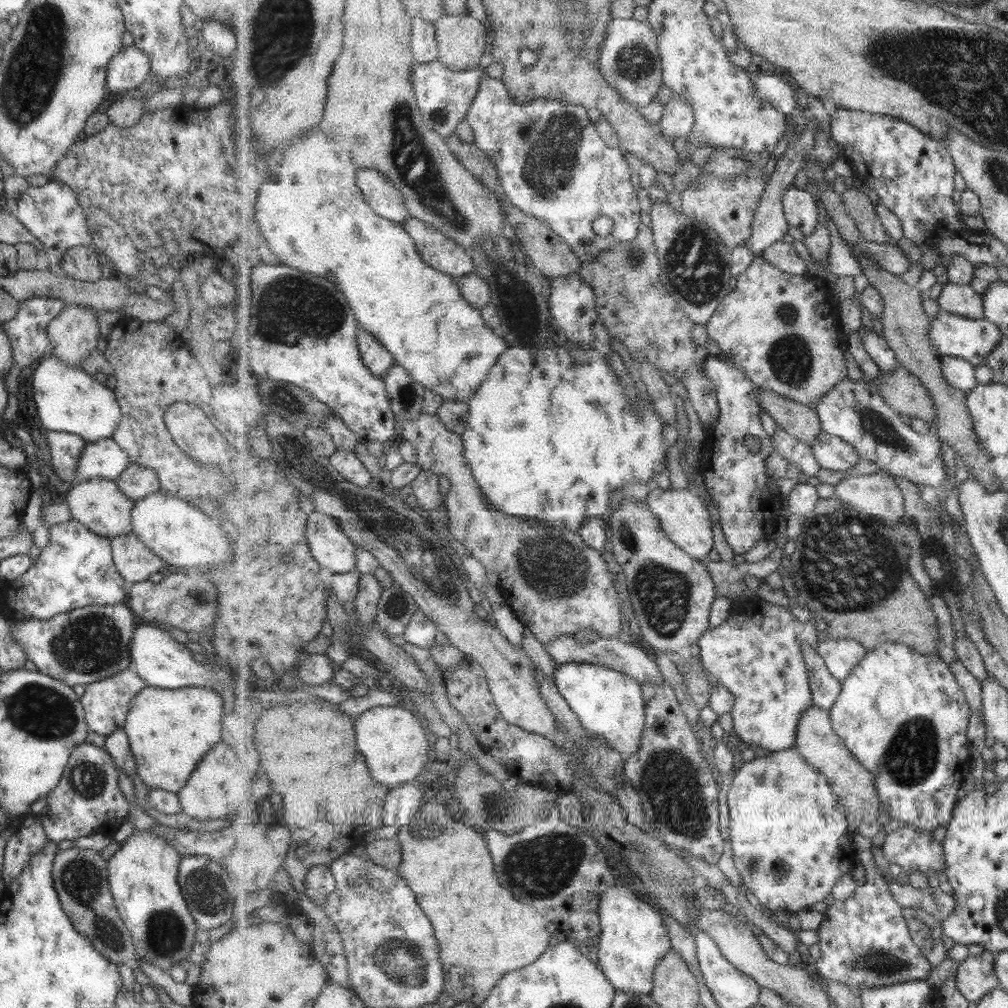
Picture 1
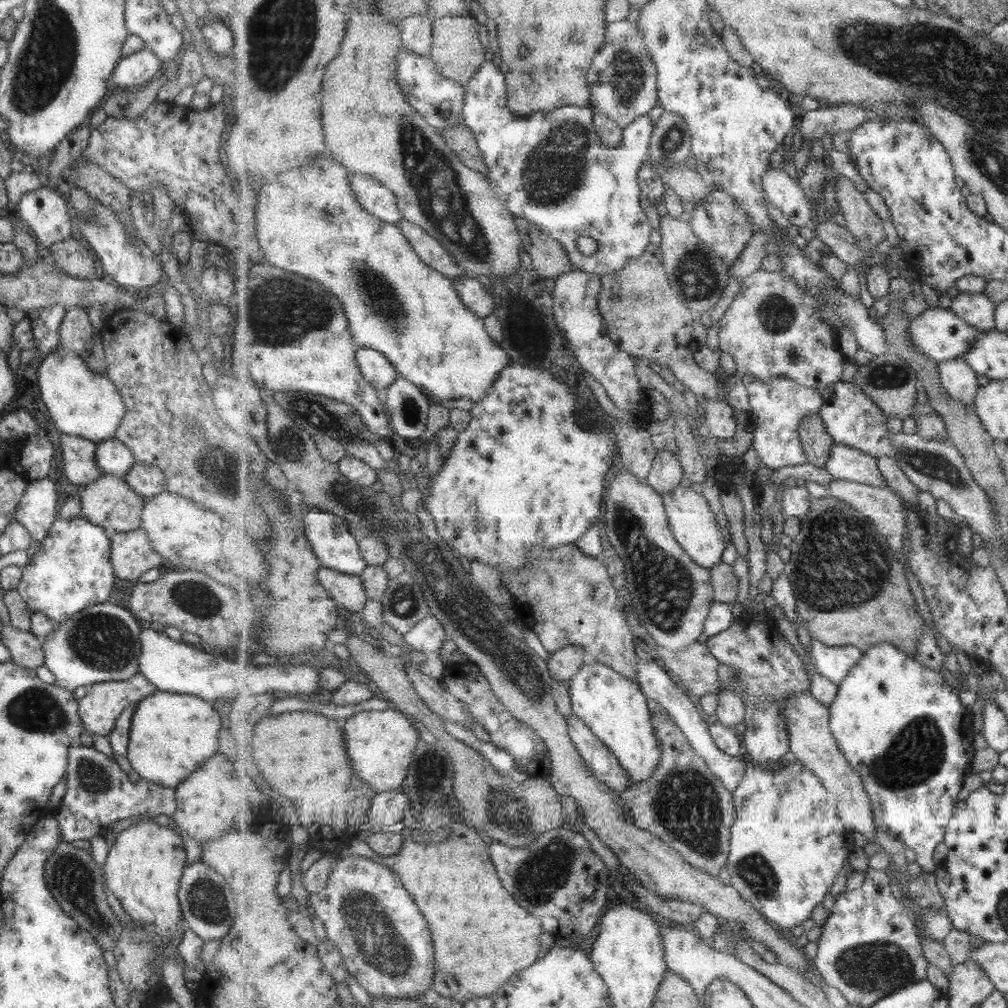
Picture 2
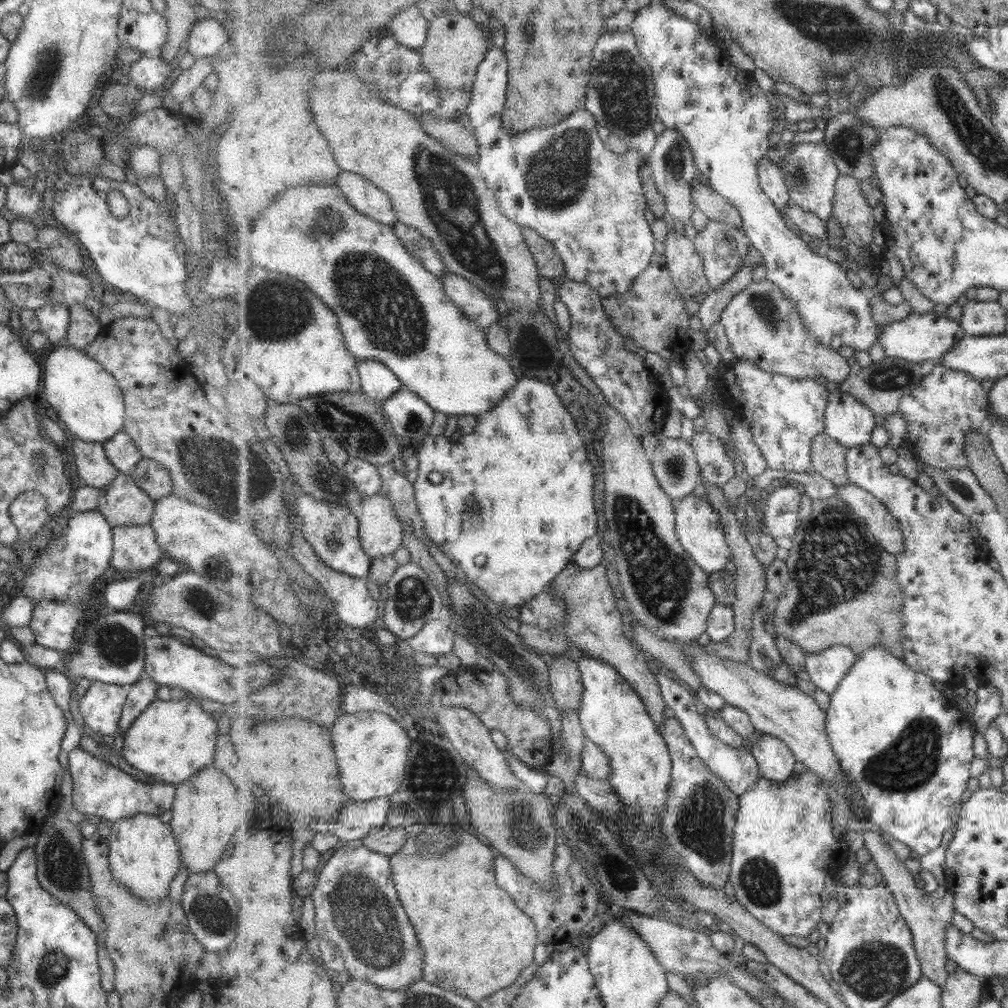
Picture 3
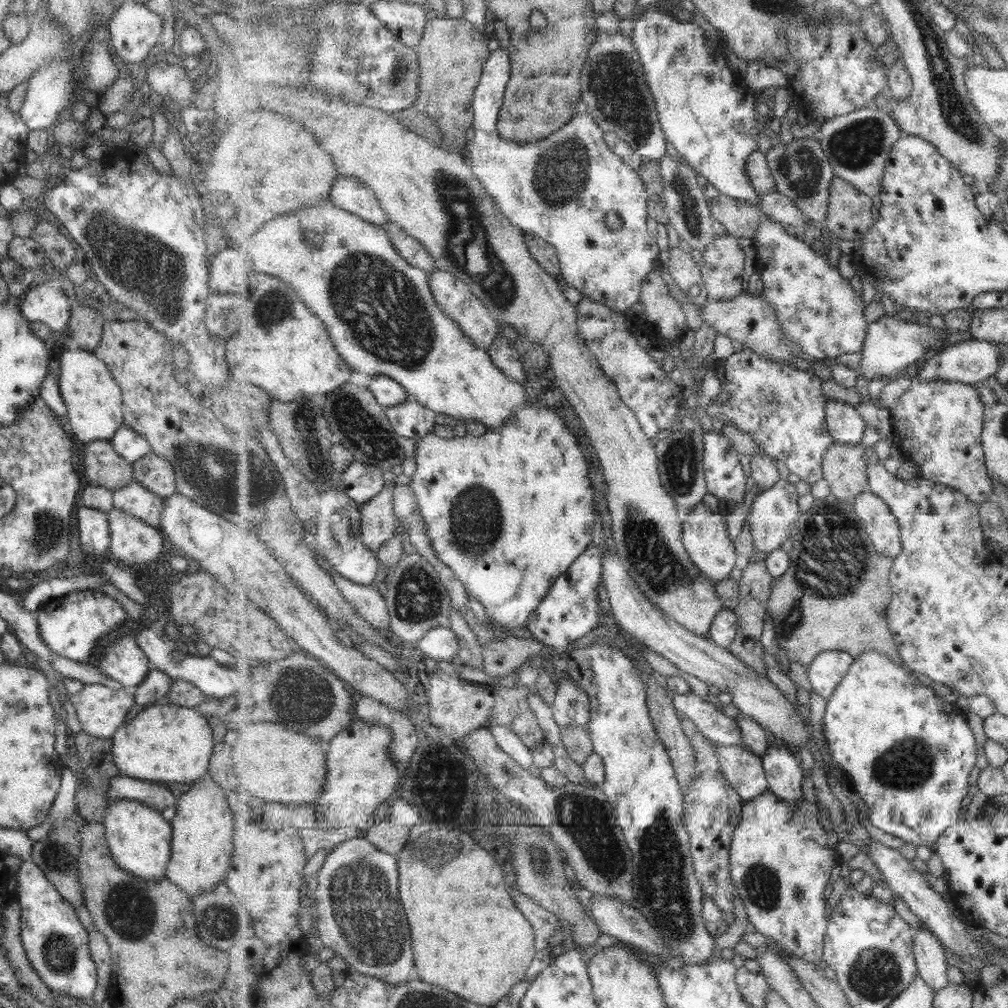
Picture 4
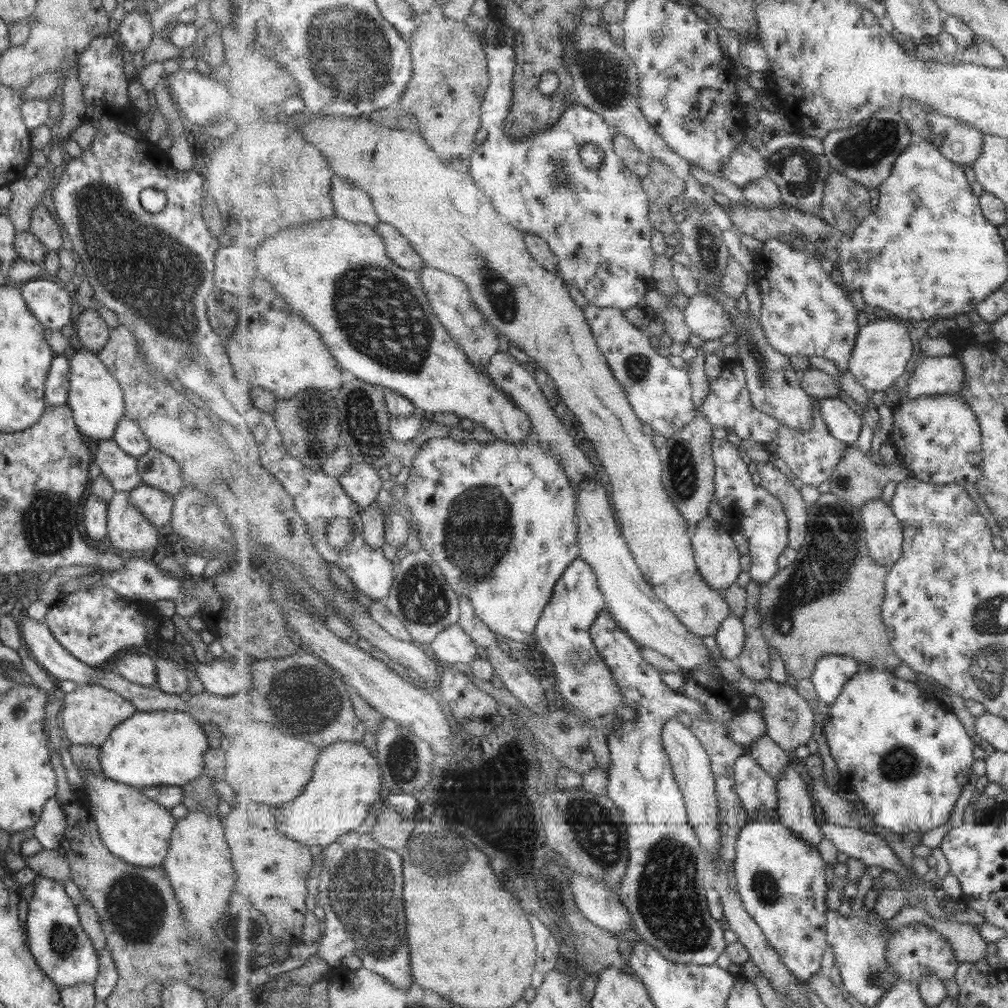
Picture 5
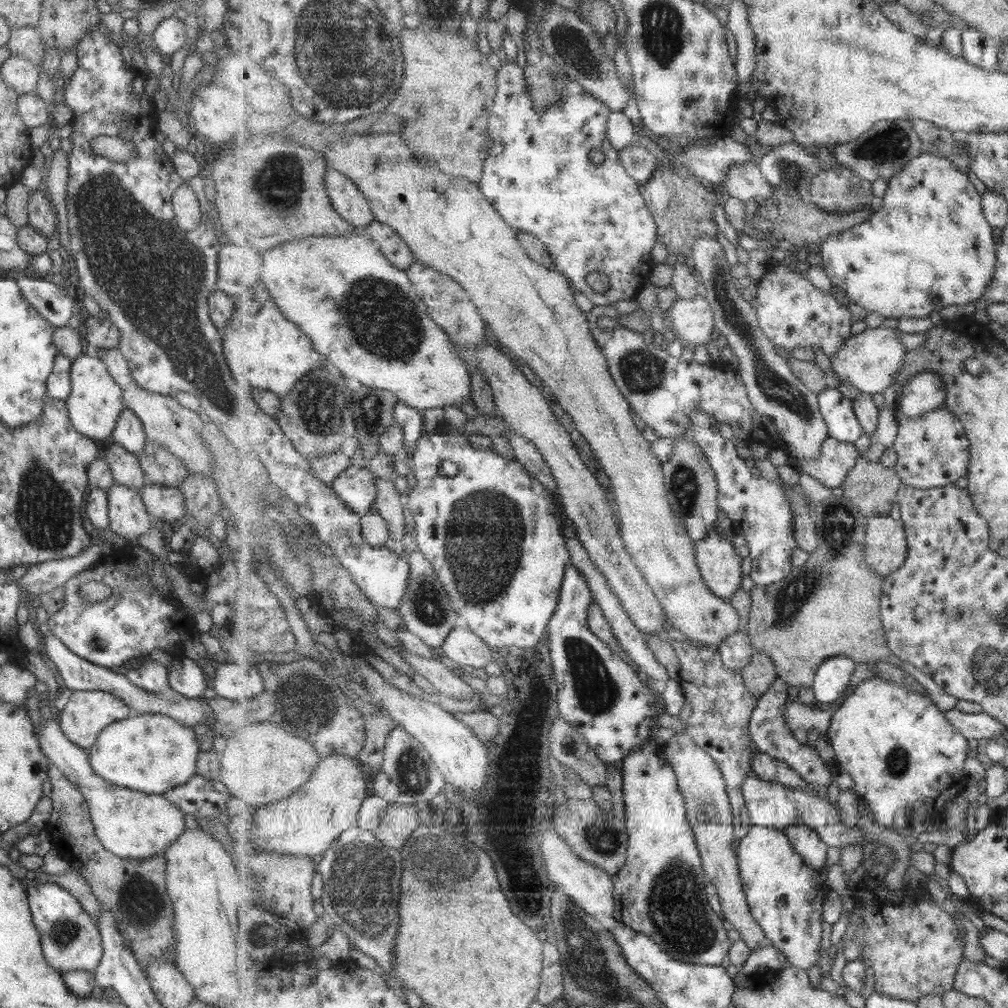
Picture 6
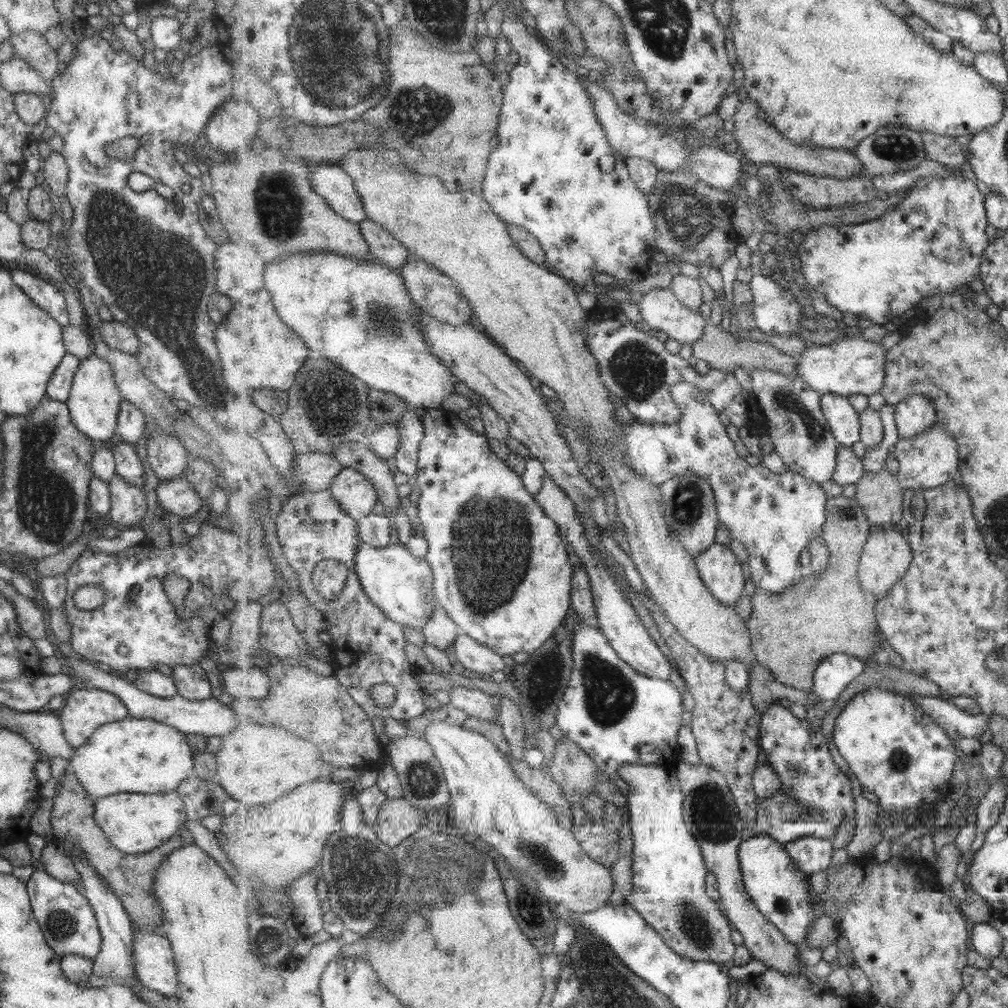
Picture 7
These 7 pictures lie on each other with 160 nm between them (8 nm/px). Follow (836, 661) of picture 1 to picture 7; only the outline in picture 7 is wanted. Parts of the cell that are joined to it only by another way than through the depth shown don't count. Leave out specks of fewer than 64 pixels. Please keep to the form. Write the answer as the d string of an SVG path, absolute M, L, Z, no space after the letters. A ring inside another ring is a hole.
M844 653L829 656L817 667L813 693L826 704L837 700L857 676L860 678L865 670L865 663Z

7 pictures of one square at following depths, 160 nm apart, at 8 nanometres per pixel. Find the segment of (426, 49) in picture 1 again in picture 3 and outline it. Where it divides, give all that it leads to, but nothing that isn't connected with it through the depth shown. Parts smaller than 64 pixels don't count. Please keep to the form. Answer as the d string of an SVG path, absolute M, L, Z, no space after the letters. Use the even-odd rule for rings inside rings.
M415 4L398 12L389 29L401 44L420 50L427 42L429 25L430 20L422 15Z

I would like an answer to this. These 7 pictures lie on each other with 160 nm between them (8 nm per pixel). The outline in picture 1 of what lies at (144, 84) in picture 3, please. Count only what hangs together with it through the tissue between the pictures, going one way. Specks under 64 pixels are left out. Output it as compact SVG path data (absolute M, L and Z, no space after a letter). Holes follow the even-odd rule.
M133 45L121 47L109 58L106 68L105 88L113 93L139 89L149 72L149 59Z

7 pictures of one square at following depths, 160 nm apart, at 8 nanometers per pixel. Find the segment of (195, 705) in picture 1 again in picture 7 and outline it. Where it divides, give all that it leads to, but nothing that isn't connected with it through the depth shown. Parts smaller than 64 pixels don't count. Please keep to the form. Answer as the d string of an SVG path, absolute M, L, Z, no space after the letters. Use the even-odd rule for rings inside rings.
M127 716L124 720L99 726L85 741L74 749L65 772L73 773L81 788L94 799L111 796L119 792L136 794L166 794L176 791L177 786L192 774L193 753L189 749L185 735L175 728L150 719L135 719Z

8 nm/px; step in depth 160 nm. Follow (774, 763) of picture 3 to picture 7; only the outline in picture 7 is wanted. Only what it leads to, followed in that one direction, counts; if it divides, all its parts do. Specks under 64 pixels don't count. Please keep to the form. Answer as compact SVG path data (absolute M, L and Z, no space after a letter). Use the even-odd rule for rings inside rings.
M804 836L803 839L795 839L785 844L785 847L799 868L809 876L827 871L833 858L833 846L830 839Z

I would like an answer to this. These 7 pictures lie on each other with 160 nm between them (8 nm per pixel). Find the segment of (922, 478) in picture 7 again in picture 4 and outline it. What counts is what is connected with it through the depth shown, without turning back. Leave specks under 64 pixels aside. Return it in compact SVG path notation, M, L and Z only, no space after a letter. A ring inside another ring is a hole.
M917 376L913 379L911 388L899 397L897 404L890 411L896 418L893 436L897 438L900 452L907 454L920 466L921 476L960 489L968 495L969 500L977 503L992 498L994 486L986 464L983 441L984 401L981 400L980 392L975 386L953 381L924 381Z

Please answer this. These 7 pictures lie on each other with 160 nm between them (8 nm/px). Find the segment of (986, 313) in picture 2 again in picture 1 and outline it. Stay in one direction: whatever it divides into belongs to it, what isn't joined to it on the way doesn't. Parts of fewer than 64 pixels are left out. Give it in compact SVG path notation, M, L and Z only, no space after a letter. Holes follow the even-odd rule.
M950 280L942 285L938 297L940 309L956 313L973 320L985 318L985 301L971 285L952 283Z

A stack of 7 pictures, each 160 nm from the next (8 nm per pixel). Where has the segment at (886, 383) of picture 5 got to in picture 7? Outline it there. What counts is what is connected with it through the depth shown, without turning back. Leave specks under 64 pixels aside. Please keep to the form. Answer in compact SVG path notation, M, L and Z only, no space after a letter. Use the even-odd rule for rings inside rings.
M851 337L828 345L810 343L805 352L798 357L797 372L799 378L808 382L821 394L835 393L844 397L850 394L871 396L882 392L887 364L887 353L881 342Z

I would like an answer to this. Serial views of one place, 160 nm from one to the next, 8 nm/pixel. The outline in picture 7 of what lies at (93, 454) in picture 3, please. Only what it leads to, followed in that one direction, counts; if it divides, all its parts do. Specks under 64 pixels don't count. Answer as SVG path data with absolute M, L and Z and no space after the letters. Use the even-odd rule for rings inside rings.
M115 439L111 452L116 475L125 482L141 488L144 481L144 472L134 446Z

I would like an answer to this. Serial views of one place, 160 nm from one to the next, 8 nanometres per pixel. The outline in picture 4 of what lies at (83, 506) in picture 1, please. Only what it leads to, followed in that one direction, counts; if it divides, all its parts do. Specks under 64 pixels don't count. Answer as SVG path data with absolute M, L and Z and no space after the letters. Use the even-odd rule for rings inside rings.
M133 480L112 491L112 508L126 512L153 528L160 524L159 517L163 506L162 497L149 492Z

